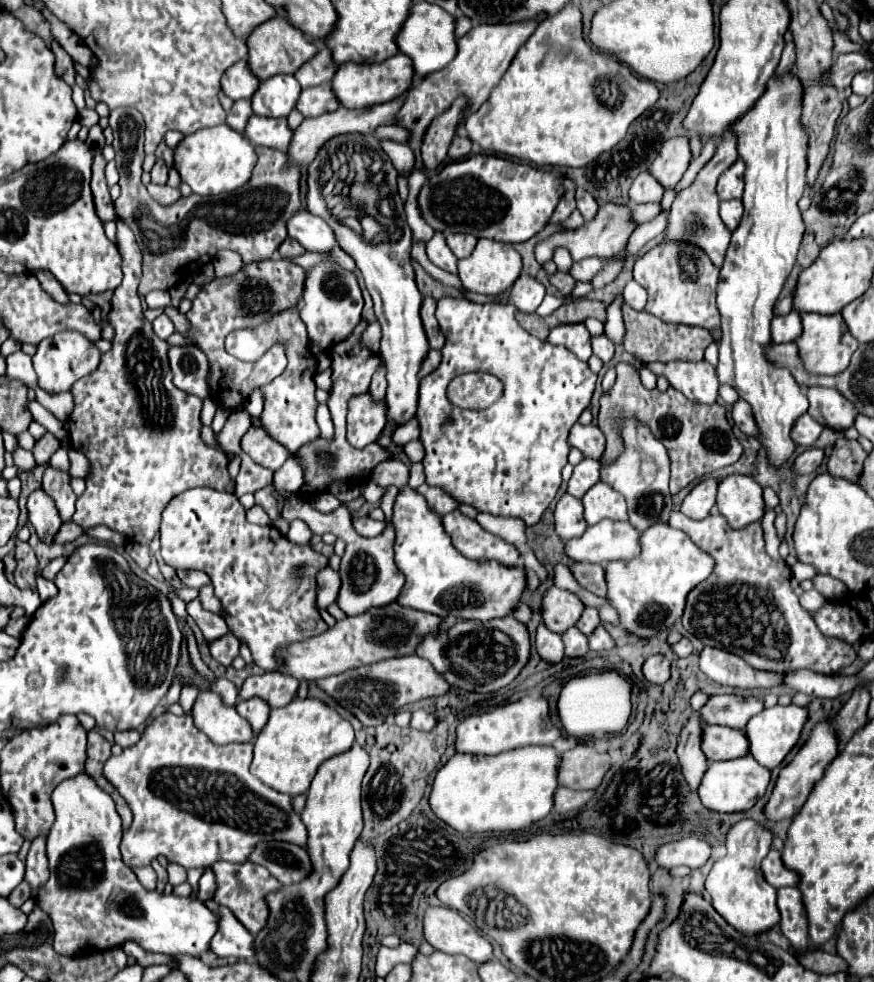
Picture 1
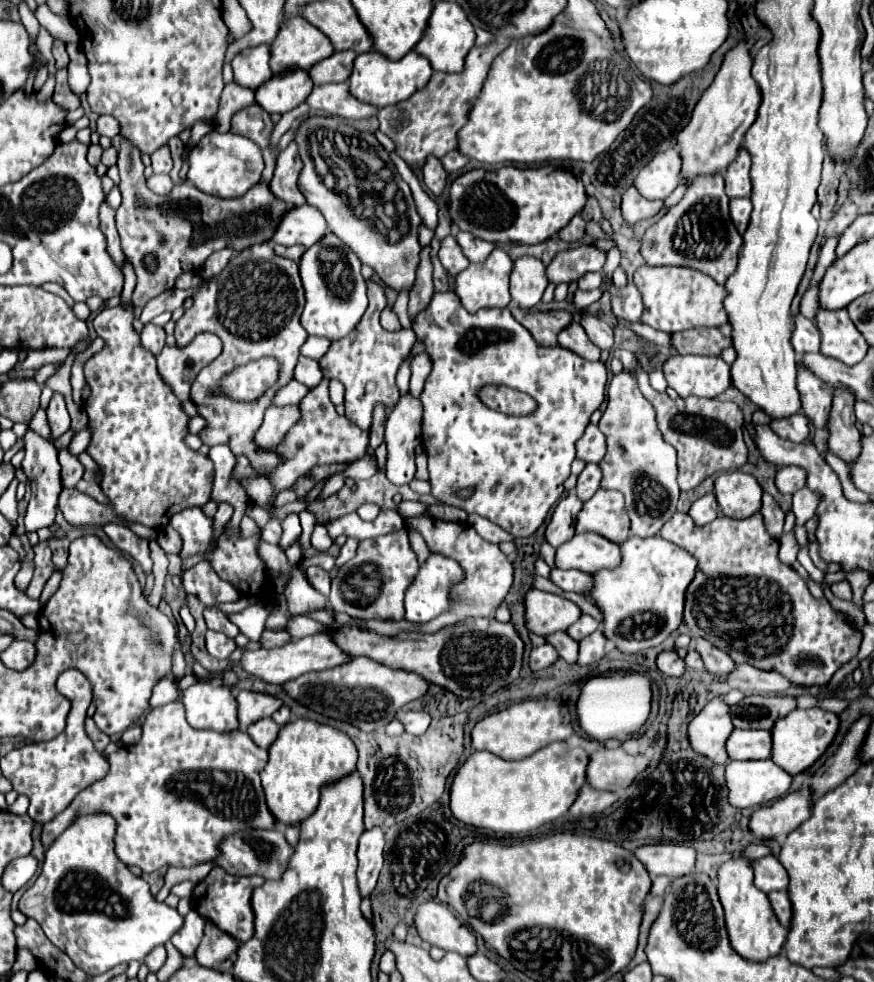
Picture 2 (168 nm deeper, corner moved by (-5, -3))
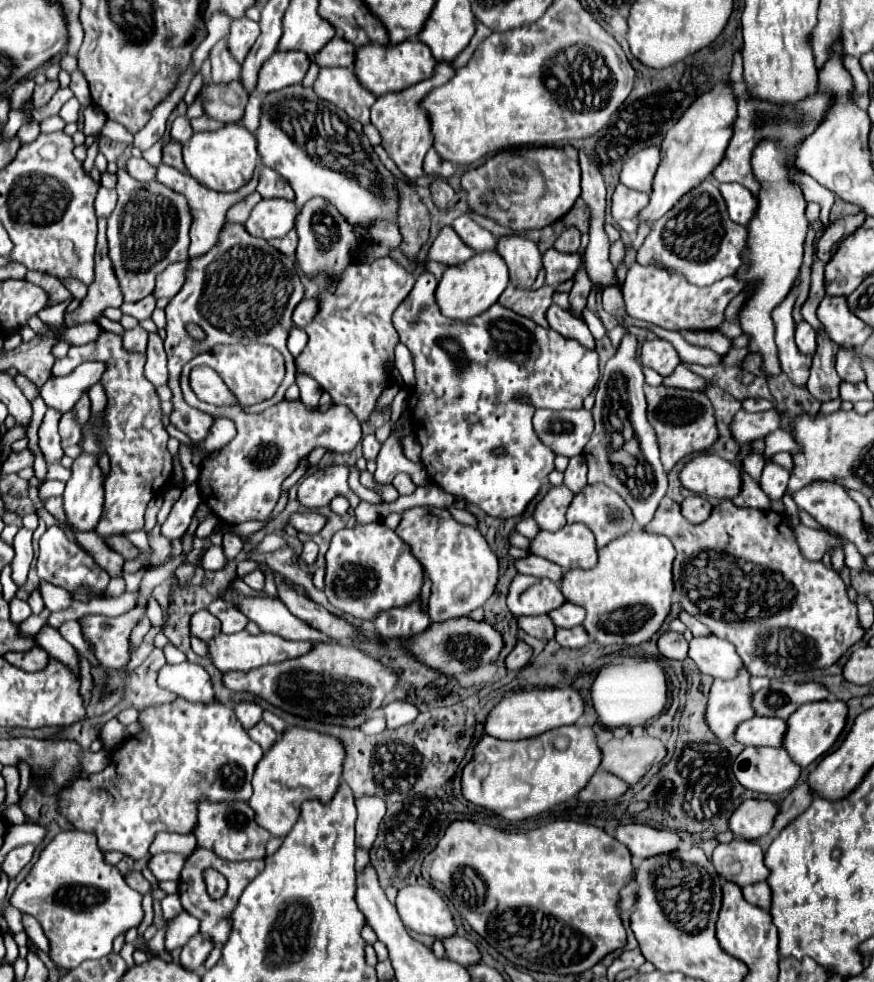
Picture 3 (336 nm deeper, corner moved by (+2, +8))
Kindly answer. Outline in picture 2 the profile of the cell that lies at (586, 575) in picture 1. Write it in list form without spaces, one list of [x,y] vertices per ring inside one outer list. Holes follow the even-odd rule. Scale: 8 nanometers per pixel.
[[[552,569],[552,577],[556,587],[560,587],[562,591],[574,591],[580,595],[586,595],[588,589],[592,589],[592,575],[584,573],[584,571],[576,571],[576,569]]]

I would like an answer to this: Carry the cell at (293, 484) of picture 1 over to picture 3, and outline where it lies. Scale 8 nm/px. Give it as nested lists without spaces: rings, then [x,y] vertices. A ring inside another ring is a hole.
[[[265,564],[260,565],[261,571],[265,575],[265,586],[263,591],[270,597],[276,598],[277,597],[277,589],[274,583],[273,573],[272,570]]]

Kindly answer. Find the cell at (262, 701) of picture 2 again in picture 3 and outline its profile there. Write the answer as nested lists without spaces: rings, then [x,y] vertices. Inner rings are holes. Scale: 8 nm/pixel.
[[[241,702],[237,704],[235,708],[235,714],[239,718],[239,722],[243,724],[243,728],[253,728],[253,724],[259,724],[261,722],[261,714],[263,710],[257,706],[257,704],[251,704],[251,702]]]

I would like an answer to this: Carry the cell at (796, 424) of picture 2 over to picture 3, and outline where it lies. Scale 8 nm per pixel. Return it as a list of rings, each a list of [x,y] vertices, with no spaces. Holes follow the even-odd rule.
[[[739,410],[729,424],[731,436],[739,446],[749,444],[757,438],[763,438],[777,428],[779,428],[777,410],[767,410],[767,412],[757,412],[757,414],[749,414],[745,410]]]

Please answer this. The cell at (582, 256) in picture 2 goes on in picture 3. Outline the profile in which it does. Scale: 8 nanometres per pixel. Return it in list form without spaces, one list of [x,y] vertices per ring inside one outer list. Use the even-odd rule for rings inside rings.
[[[553,248],[547,250],[543,254],[543,268],[547,272],[545,284],[559,286],[561,282],[571,280],[573,274],[577,272],[579,264],[581,264],[579,254],[561,254],[561,252],[555,252]]]

